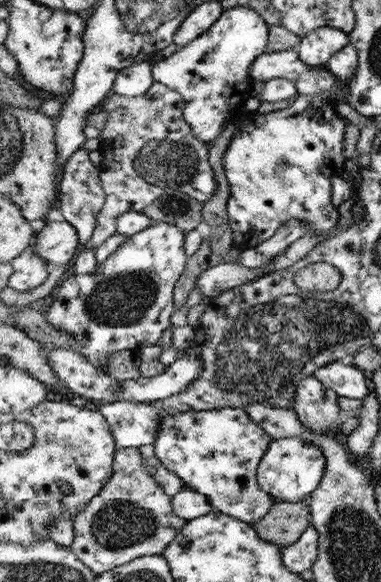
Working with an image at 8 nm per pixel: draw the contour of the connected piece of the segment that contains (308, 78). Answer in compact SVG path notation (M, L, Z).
M298 50L269 52L261 54L250 68L250 76L254 81L283 79L293 81L301 95L319 95L338 97L341 82L333 77L328 68L313 69L299 57Z

